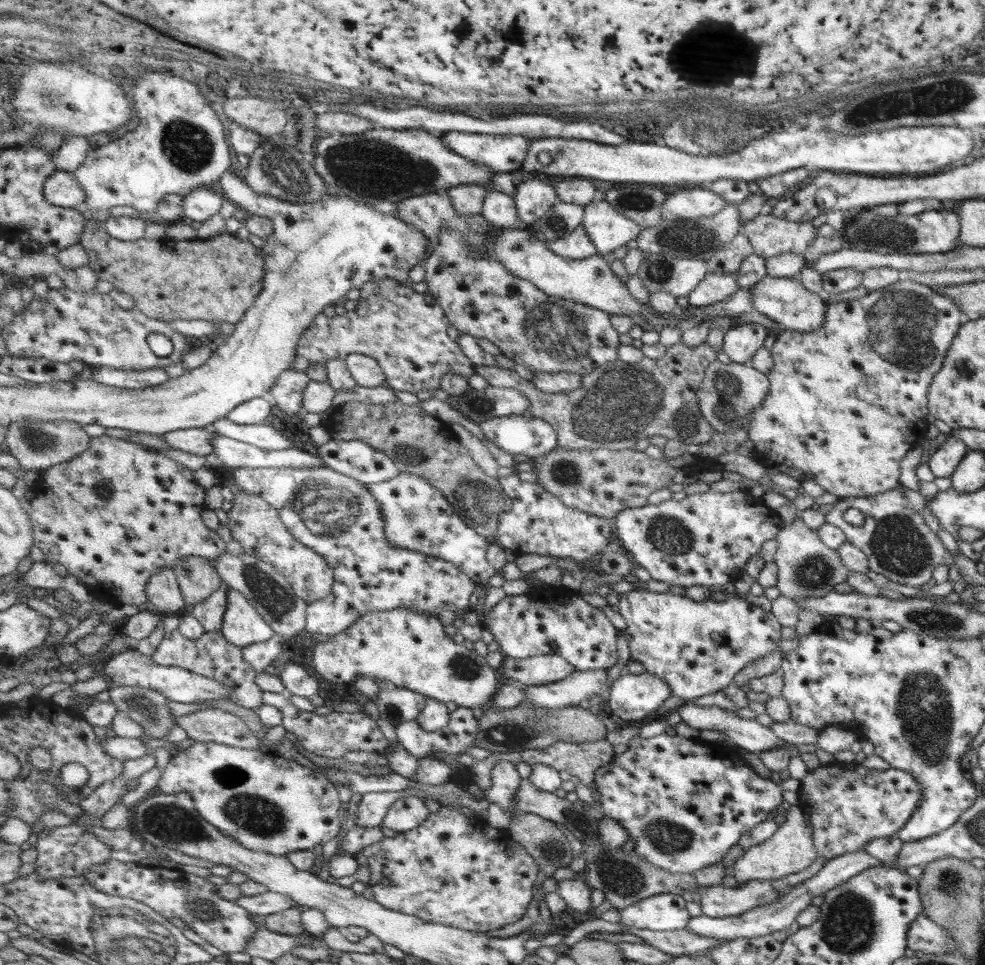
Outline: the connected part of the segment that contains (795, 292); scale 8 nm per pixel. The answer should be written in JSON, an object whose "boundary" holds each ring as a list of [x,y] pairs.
{"boundary":[[[767,275],[763,277],[763,280],[758,281],[754,288],[750,288],[749,292],[751,306],[786,329],[796,330],[799,334],[818,330],[824,324],[824,316],[827,312],[826,303],[818,294],[806,290],[798,279],[774,278]]]}

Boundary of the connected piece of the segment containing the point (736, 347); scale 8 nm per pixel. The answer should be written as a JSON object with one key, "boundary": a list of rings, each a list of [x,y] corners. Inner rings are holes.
{"boundary":[[[740,323],[724,333],[721,351],[731,363],[749,364],[754,353],[762,347],[770,332],[757,323]]]}

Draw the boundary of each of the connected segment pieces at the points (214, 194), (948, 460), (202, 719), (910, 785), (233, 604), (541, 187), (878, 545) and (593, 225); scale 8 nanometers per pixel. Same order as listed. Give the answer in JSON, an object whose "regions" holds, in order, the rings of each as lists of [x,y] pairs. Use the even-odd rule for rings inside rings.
{"regions":[[[[200,187],[185,196],[185,220],[208,222],[226,206],[225,196],[217,188]]],[[[949,436],[948,439],[931,454],[928,466],[934,476],[938,478],[948,478],[952,476],[960,460],[967,453],[967,446],[964,442]]],[[[208,708],[177,718],[177,723],[197,742],[219,743],[242,749],[264,749],[261,740],[246,722],[222,708]]],[[[835,761],[820,765],[816,770],[809,770],[808,775],[801,781],[798,796],[799,805],[812,824],[811,842],[817,858],[830,861],[847,853],[865,851],[866,844],[872,842],[872,839],[892,837],[892,834],[896,834],[908,822],[908,818],[920,804],[921,788],[912,774],[894,768],[873,770],[864,768],[856,762]]],[[[236,588],[230,590],[222,631],[230,642],[243,648],[270,640],[277,634],[275,627],[260,614],[260,610],[256,610],[248,596]]],[[[537,179],[519,182],[515,199],[523,226],[538,223],[561,200],[556,185]]],[[[894,487],[877,495],[840,498],[826,514],[825,522],[844,531],[846,542],[853,544],[866,555],[869,570],[874,570],[898,584],[919,588],[933,580],[934,568],[940,564],[950,568],[955,565],[955,561],[940,538],[924,522],[923,517],[909,506],[904,492]],[[846,508],[860,511],[863,521],[859,527],[851,526],[842,518]]],[[[606,200],[594,201],[587,206],[583,228],[599,248],[600,254],[610,258],[618,248],[636,241],[644,229]]]]}

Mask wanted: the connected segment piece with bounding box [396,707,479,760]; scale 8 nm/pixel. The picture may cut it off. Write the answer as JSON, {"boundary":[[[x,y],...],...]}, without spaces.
{"boundary":[[[459,707],[451,714],[451,722],[437,732],[426,731],[417,722],[402,722],[396,727],[399,741],[409,752],[421,760],[434,757],[432,751],[444,751],[454,755],[467,754],[466,749],[478,746],[479,712],[474,709]]]}

